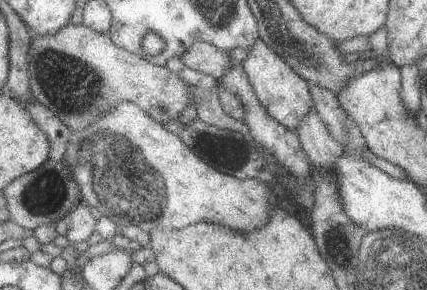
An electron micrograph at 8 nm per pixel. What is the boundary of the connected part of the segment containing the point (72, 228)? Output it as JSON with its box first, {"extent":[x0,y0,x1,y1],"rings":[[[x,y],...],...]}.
{"extent":[56,202,97,243],"rings":[[[85,202],[77,205],[66,218],[60,220],[56,226],[59,235],[70,238],[74,243],[90,240],[97,231],[96,216]]]}

